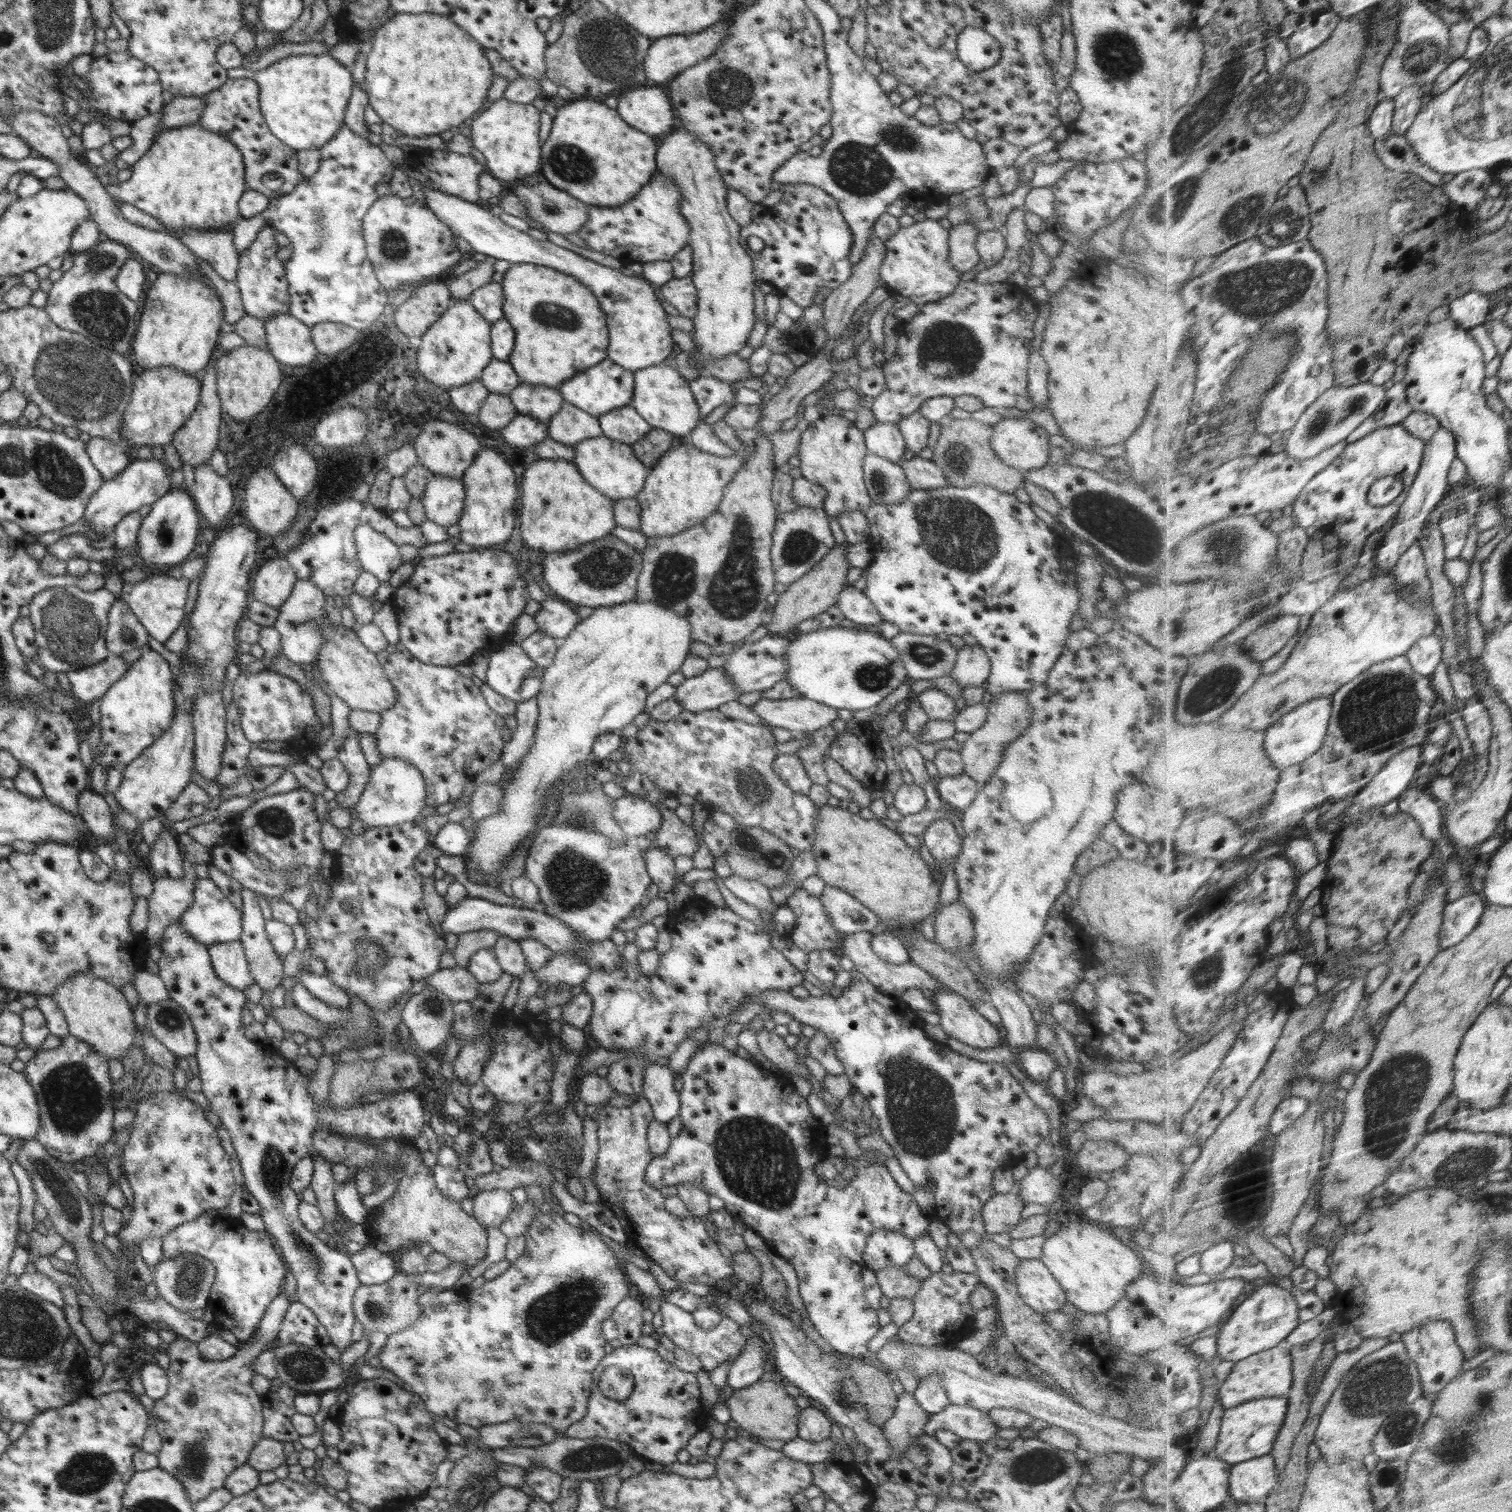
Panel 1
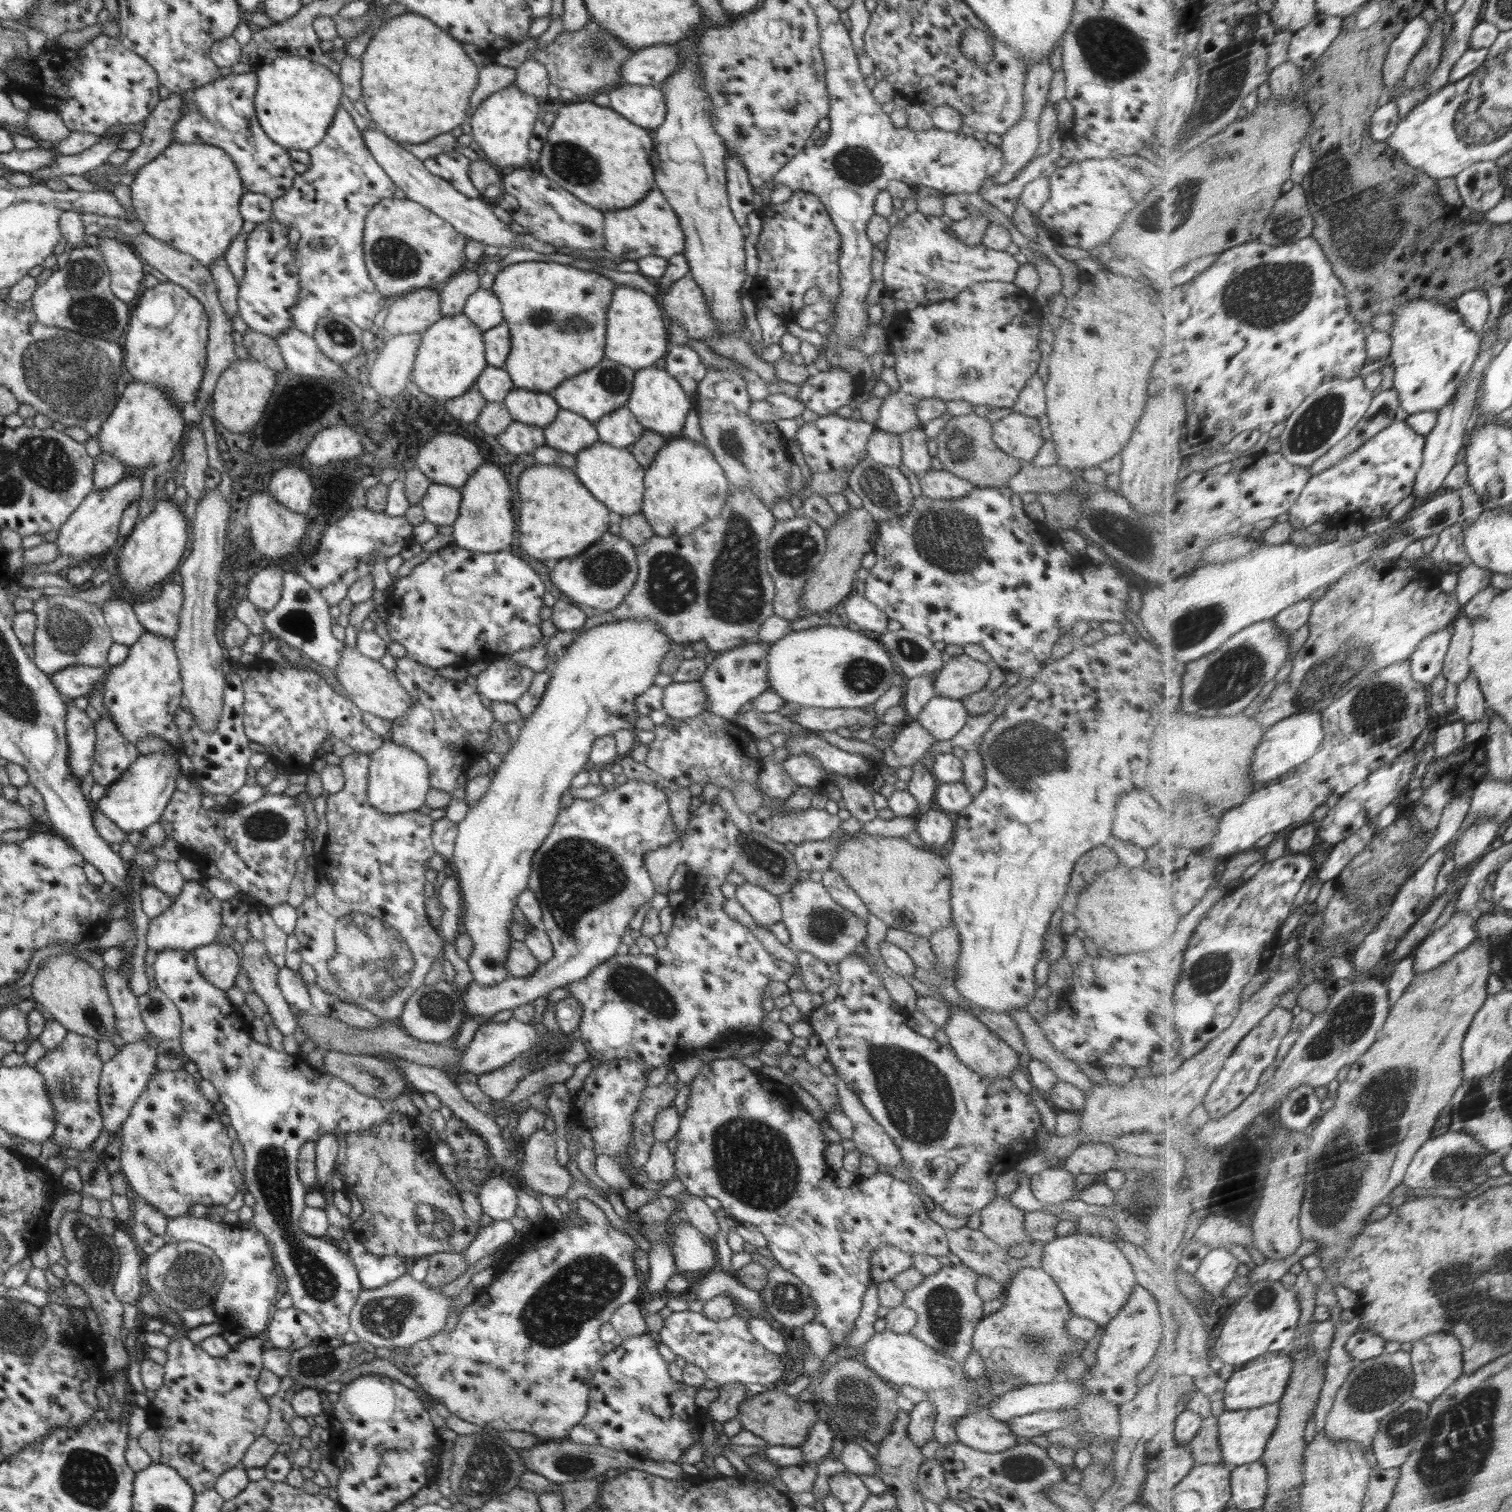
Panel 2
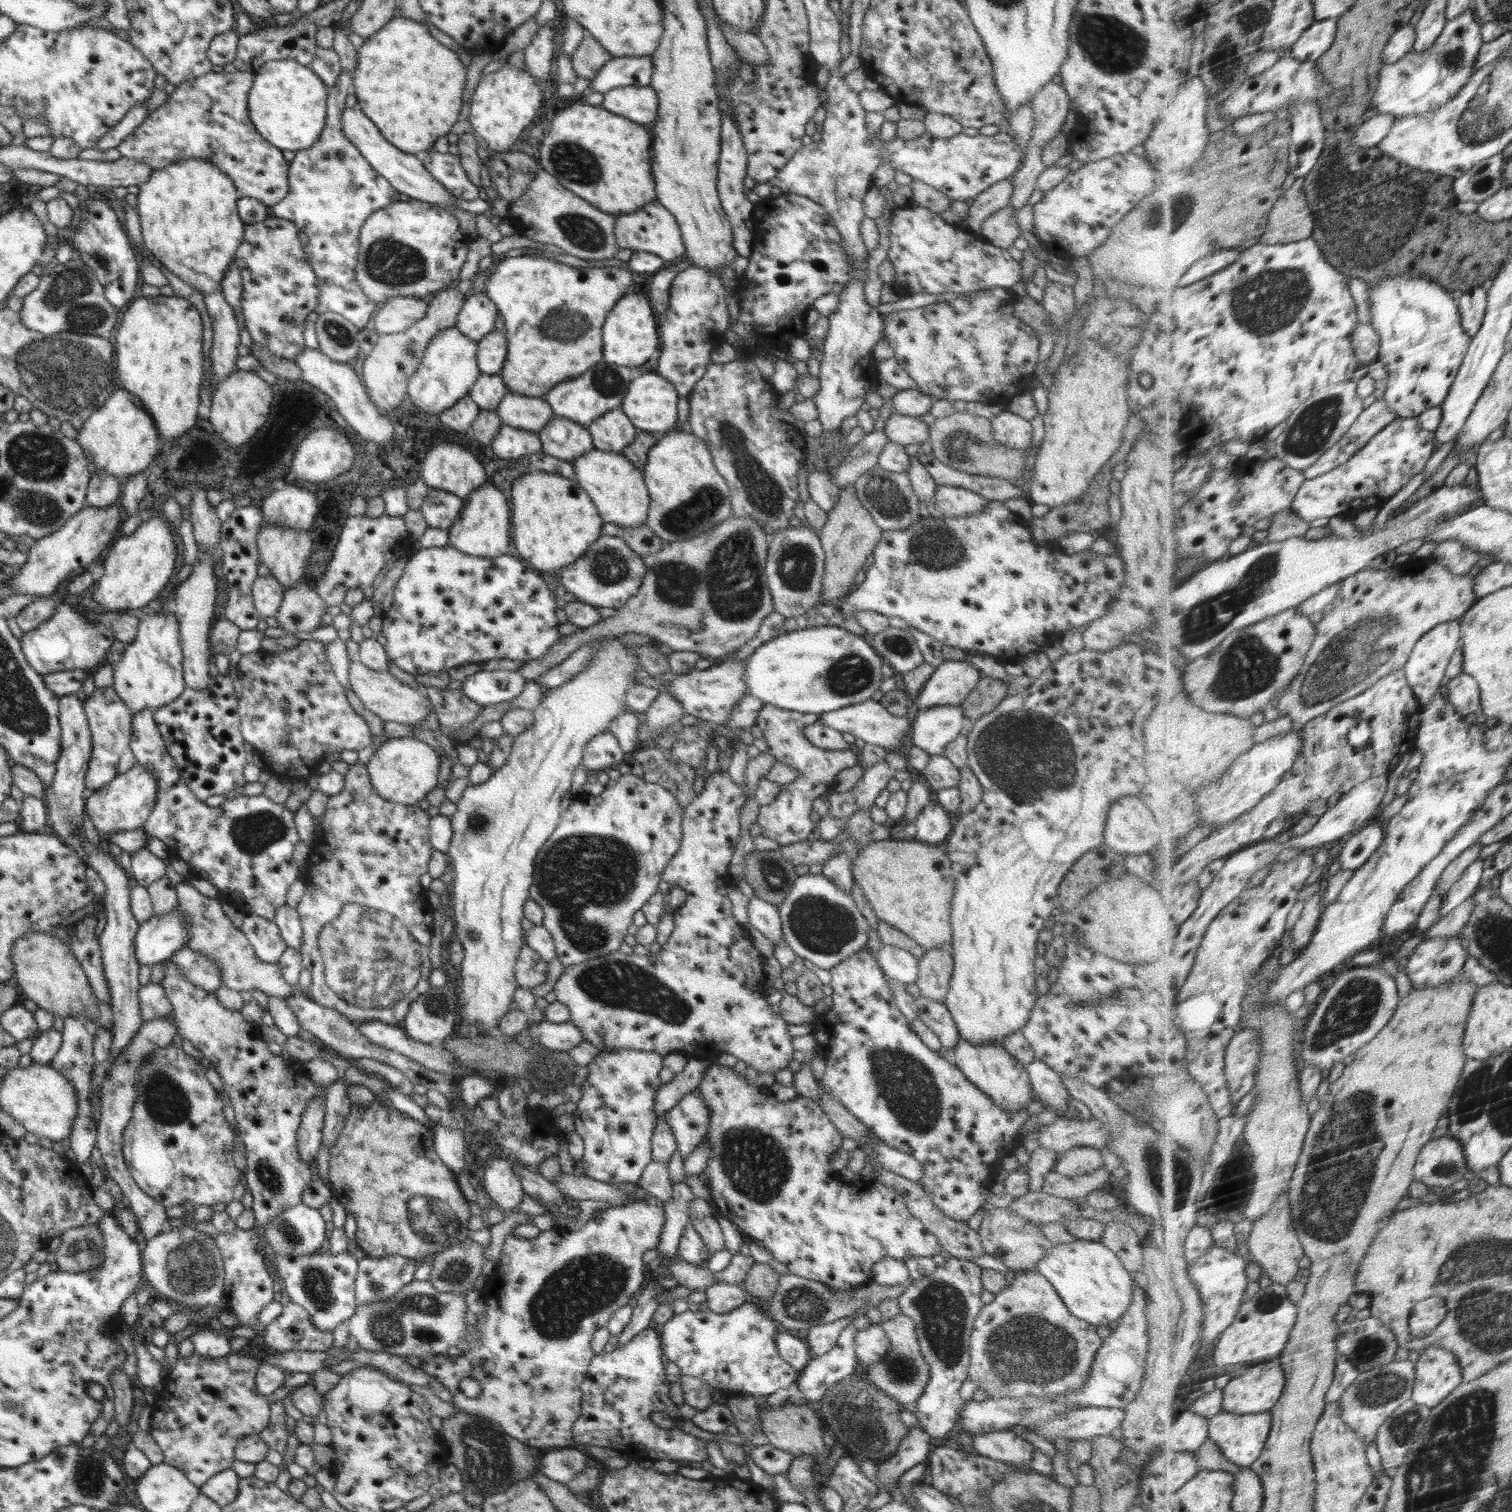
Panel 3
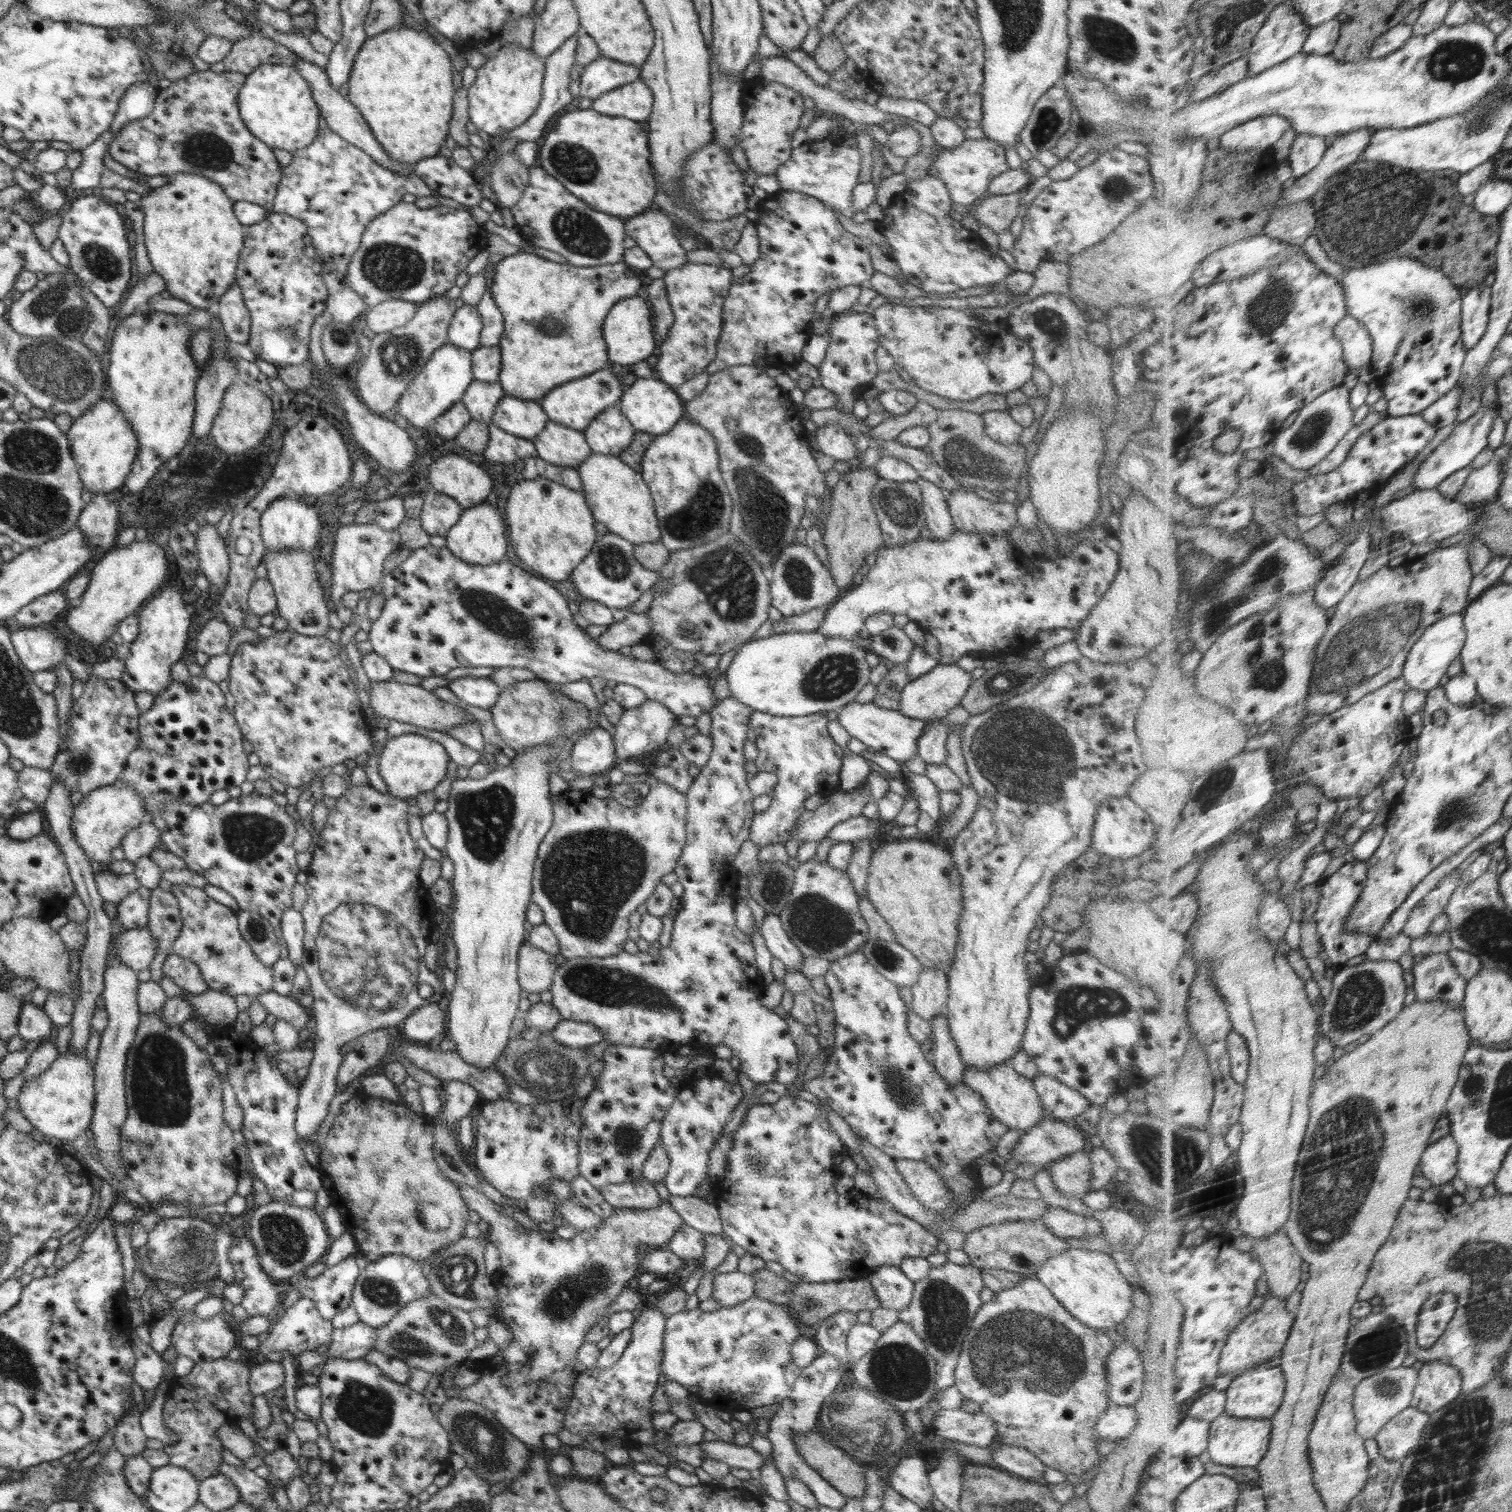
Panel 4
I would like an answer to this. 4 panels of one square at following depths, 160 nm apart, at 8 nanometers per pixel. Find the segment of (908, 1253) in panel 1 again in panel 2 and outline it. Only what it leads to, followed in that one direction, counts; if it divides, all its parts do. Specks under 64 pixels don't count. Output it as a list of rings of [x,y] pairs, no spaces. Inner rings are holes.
[[[882,1243],[873,1250],[870,1257],[871,1278],[873,1283],[892,1281],[913,1266],[912,1257],[896,1245]]]

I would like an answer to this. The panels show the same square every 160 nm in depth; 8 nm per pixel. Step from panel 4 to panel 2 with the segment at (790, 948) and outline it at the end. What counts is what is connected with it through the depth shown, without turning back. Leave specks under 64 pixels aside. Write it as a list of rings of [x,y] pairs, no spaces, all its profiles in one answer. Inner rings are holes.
[[[754,883],[735,885],[734,898],[750,913],[758,926],[767,927],[781,921],[779,897]]]

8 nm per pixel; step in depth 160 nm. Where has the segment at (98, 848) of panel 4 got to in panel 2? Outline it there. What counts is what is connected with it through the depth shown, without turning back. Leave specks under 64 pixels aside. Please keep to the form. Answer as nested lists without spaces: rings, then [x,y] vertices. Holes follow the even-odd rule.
[[[166,753],[139,755],[128,770],[114,783],[95,807],[101,810],[120,830],[126,833],[141,831],[158,822],[168,807],[176,788],[176,779],[181,773],[179,761]]]

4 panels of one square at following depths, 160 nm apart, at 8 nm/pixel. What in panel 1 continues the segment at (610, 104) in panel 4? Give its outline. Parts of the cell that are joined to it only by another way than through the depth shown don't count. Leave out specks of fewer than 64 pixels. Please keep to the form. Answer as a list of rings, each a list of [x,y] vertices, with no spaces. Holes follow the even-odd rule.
[[[659,87],[633,88],[618,96],[618,114],[644,134],[668,135],[677,126],[669,96]]]

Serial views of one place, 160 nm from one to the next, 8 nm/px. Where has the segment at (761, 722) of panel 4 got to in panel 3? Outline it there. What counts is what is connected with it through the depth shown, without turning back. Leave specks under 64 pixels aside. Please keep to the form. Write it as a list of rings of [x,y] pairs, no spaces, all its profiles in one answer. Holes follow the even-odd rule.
[[[763,705],[756,719],[756,725],[763,732],[763,737],[769,746],[770,754],[776,758],[776,763],[791,766],[799,772],[799,777],[790,784],[780,785],[780,795],[772,804],[759,806],[755,831],[786,846],[795,842],[809,840],[814,828],[810,819],[814,799],[828,794],[830,786],[834,786],[837,774],[844,768],[854,768],[859,764],[859,758],[854,751],[822,749],[806,740],[804,728],[811,718],[796,711],[789,711],[772,705]]]

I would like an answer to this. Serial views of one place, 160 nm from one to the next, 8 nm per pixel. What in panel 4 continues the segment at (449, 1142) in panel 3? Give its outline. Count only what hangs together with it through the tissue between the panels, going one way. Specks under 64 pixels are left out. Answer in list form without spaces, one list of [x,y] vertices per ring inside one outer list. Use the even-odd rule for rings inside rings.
[[[452,1080],[445,1082],[441,1090],[444,1098],[443,1118],[452,1125],[452,1129],[464,1116],[476,1113],[481,1098],[470,1084]]]

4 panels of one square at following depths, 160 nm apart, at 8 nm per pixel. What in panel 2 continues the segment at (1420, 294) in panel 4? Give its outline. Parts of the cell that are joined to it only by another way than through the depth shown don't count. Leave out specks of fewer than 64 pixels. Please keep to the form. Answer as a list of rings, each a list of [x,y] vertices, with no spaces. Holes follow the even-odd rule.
[[[1410,300],[1393,314],[1390,334],[1394,348],[1390,358],[1397,370],[1395,387],[1400,391],[1402,406],[1411,415],[1428,410],[1441,412],[1459,396],[1471,375],[1483,351],[1483,335],[1468,327],[1456,308],[1434,300]]]

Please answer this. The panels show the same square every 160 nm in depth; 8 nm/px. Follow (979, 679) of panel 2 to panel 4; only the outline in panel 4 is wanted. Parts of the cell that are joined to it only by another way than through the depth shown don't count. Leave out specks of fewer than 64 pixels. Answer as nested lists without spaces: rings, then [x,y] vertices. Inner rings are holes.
[[[938,664],[932,671],[909,680],[908,684],[902,689],[899,711],[906,716],[935,721],[944,719],[945,716],[961,703],[962,697],[966,694],[971,685],[972,675],[965,672],[956,664]]]

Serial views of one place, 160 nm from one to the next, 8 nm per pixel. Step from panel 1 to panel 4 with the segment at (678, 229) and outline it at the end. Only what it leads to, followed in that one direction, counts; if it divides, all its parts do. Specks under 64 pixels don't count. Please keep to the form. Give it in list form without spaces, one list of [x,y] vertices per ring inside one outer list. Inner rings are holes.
[[[652,207],[623,219],[626,236],[634,239],[662,270],[672,270],[686,263],[686,250],[674,234],[672,221],[662,210]]]

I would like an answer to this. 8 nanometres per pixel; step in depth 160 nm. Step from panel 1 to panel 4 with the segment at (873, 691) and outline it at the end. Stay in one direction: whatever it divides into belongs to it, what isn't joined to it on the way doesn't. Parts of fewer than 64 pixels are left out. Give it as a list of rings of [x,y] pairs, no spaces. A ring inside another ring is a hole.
[[[818,631],[774,633],[770,637],[748,641],[738,649],[726,670],[726,680],[731,696],[754,711],[772,716],[795,717],[814,713],[838,711],[854,701],[856,695],[868,684],[870,666],[866,663],[868,650],[861,648],[856,639],[826,638]]]

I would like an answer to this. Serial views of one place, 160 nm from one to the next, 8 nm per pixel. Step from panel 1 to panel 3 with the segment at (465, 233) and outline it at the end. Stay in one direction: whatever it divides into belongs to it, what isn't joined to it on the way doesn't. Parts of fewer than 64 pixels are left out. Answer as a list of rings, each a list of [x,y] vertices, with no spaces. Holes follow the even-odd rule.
[[[344,107],[342,112],[341,125],[345,137],[362,153],[362,156],[370,163],[370,166],[376,170],[377,174],[387,180],[400,194],[406,194],[411,199],[427,202],[444,208],[457,208],[456,197],[450,194],[444,186],[430,174],[416,155],[405,153],[403,150],[392,146],[383,136],[382,133],[374,126],[370,118],[366,118],[358,107]],[[642,293],[624,294],[619,301],[616,301],[606,315],[602,328],[602,340],[603,360],[608,364],[630,366],[630,368],[646,364],[652,358],[652,354],[661,348],[653,308]]]

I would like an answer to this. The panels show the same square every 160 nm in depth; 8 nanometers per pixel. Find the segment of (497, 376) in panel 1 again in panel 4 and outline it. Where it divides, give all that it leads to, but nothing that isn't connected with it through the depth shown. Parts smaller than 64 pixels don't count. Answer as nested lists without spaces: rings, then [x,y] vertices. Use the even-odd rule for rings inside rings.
[[[474,379],[466,389],[461,401],[466,405],[472,421],[489,425],[496,405],[505,395],[499,382],[484,382]]]

